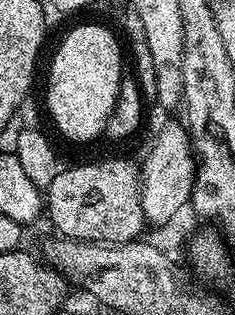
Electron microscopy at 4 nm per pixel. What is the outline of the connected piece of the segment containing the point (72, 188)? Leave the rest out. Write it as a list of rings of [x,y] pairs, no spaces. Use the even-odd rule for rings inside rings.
[[[113,156],[90,164],[62,167],[47,190],[47,220],[67,240],[86,240],[92,244],[126,244],[146,231],[141,174],[138,165]]]

